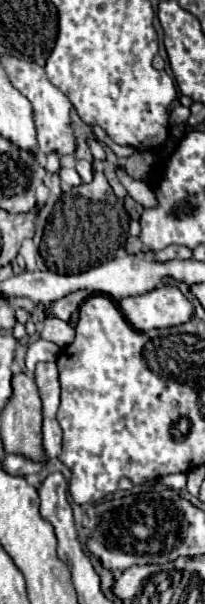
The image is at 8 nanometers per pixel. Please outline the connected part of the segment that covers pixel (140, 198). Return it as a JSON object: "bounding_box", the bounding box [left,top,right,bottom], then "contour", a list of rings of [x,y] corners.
{"bounding_box":[116,165,158,207],"contour":[[[116,165],[116,175],[118,175],[120,183],[126,187],[128,195],[130,195],[136,203],[140,203],[142,207],[158,207],[158,199],[154,199],[154,193],[152,193],[152,189],[150,189],[146,183],[140,183],[140,181],[130,179],[130,177],[120,169],[120,165]]]}

